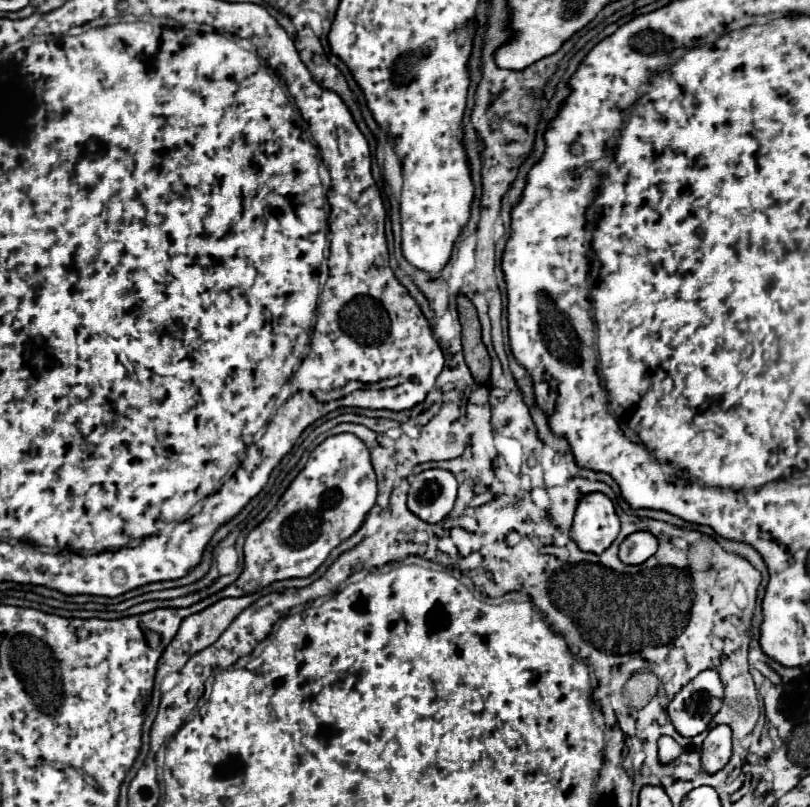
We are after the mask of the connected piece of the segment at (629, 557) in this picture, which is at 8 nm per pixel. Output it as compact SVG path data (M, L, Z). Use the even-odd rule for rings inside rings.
M634 532L620 544L620 560L624 564L642 564L658 550L658 538L650 532Z

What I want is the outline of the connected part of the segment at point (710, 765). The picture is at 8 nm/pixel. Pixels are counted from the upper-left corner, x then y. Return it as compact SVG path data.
M724 724L714 726L708 732L702 748L702 762L706 766L706 772L716 774L718 770L722 770L730 760L730 752L732 752L732 730Z

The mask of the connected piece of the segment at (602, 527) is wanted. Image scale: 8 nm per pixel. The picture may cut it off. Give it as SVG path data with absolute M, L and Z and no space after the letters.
M594 492L580 500L572 524L574 542L580 550L602 554L616 540L618 532L620 518L608 496Z

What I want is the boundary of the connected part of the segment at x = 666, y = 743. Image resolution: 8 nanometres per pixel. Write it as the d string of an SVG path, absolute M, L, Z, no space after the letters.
M670 736L658 739L658 759L663 764L670 764L683 752L683 748Z

